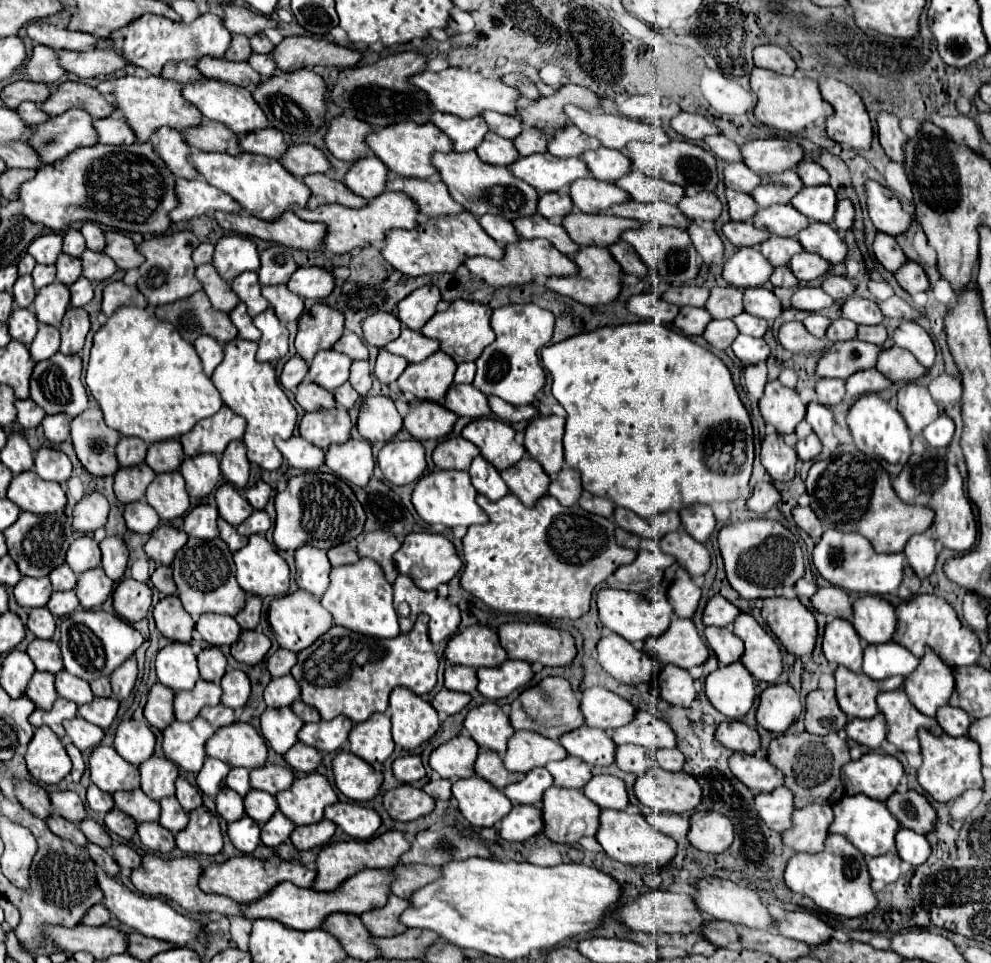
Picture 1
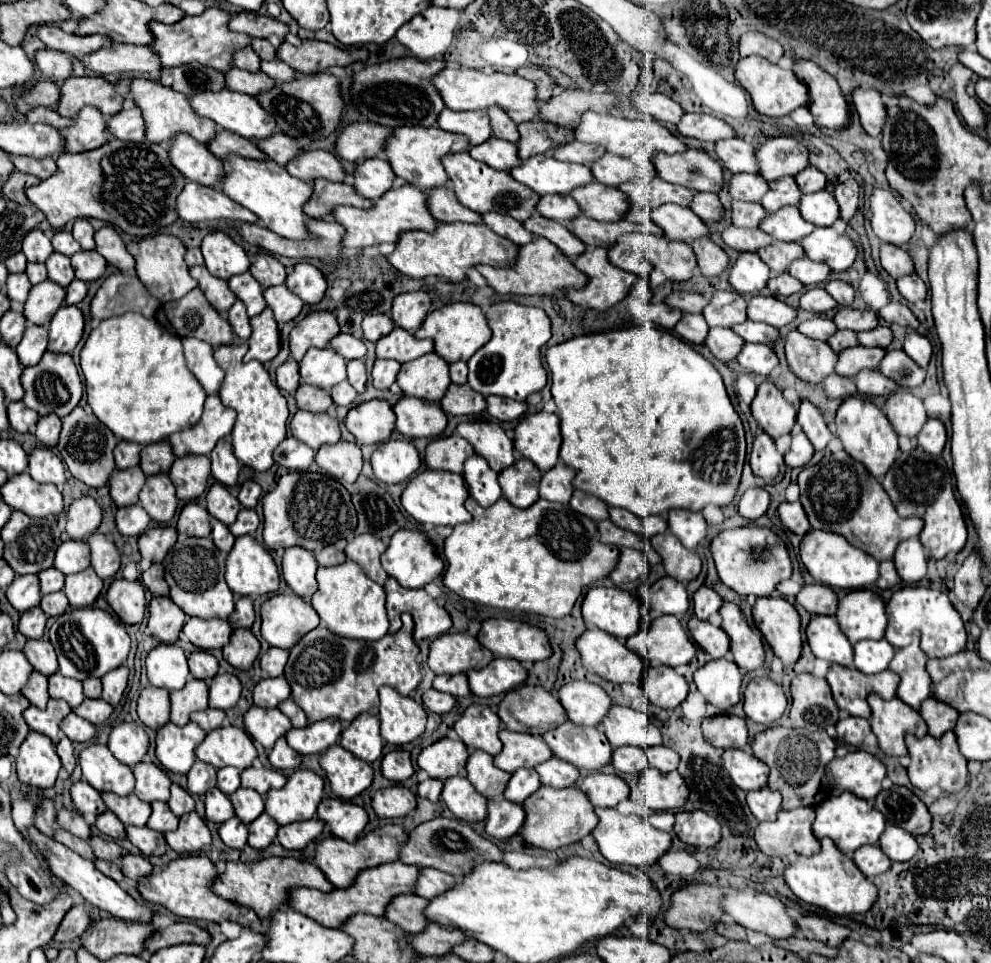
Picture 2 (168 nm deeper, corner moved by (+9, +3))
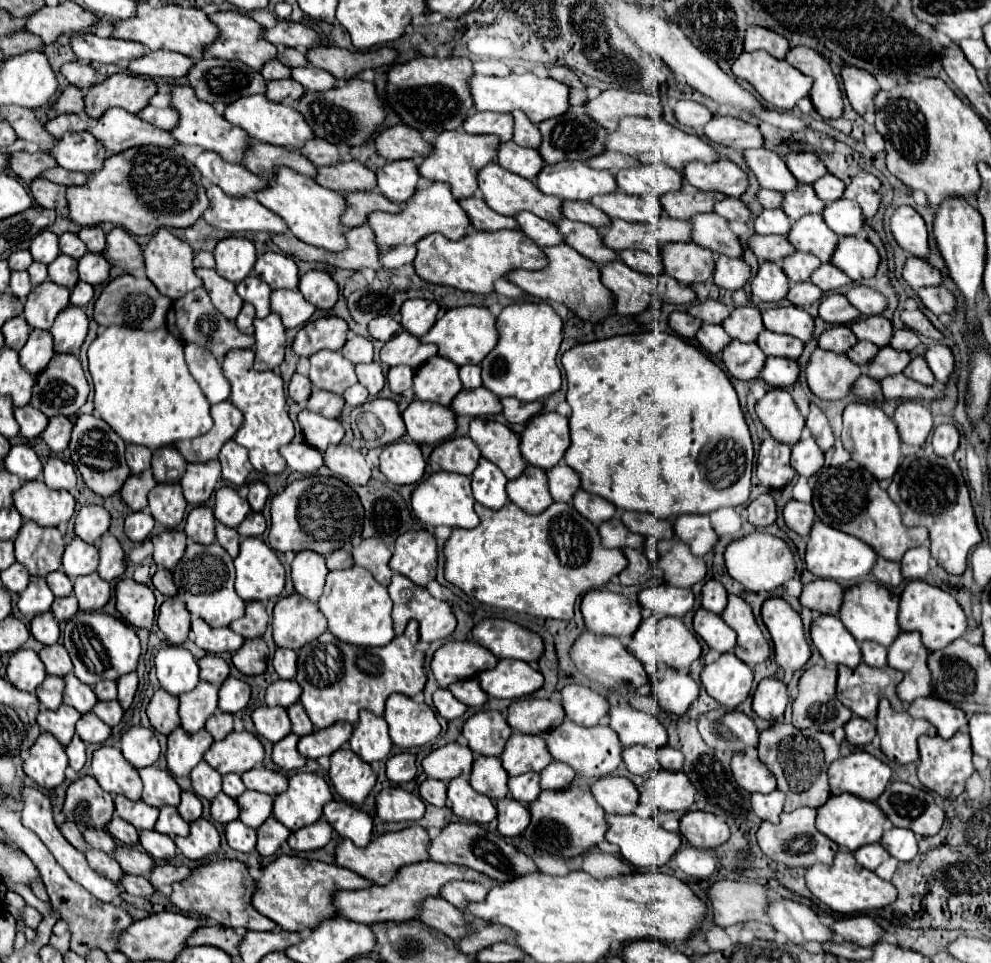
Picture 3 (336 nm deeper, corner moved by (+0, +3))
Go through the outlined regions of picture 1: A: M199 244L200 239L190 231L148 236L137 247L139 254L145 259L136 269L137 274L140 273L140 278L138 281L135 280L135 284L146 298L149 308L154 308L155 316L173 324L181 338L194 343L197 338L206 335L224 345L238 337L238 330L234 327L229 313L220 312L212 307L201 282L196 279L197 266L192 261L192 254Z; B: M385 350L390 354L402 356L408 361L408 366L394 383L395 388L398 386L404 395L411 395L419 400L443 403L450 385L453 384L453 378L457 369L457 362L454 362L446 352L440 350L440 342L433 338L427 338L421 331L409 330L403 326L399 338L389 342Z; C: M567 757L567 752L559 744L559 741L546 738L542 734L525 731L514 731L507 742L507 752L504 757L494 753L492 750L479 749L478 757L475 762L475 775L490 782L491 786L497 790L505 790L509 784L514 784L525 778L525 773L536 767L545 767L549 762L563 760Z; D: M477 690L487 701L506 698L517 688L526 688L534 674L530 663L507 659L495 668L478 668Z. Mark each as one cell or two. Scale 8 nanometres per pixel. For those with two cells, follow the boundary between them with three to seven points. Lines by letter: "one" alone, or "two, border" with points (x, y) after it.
A: two, border (203, 289), (178, 299), (154, 308)
B: two, border (439, 350), (422, 361), (409, 363)
C: two, border (502, 757), (502, 764), (507, 769), (524, 773)
D: one

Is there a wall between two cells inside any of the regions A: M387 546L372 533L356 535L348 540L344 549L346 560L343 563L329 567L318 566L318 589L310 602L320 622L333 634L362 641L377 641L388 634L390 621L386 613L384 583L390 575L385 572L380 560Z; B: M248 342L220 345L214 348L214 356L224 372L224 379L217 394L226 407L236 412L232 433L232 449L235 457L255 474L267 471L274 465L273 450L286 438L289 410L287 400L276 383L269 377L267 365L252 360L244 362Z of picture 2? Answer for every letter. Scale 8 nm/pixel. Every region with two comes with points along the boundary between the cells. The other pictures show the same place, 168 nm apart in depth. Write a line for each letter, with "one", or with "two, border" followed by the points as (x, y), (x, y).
A: two, border (346, 558), (354, 560), (372, 580), (383, 586)
B: one

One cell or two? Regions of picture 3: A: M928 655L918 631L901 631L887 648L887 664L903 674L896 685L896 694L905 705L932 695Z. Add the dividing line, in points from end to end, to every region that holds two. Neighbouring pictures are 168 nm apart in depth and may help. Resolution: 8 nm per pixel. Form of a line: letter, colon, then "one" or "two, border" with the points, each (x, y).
A: one

